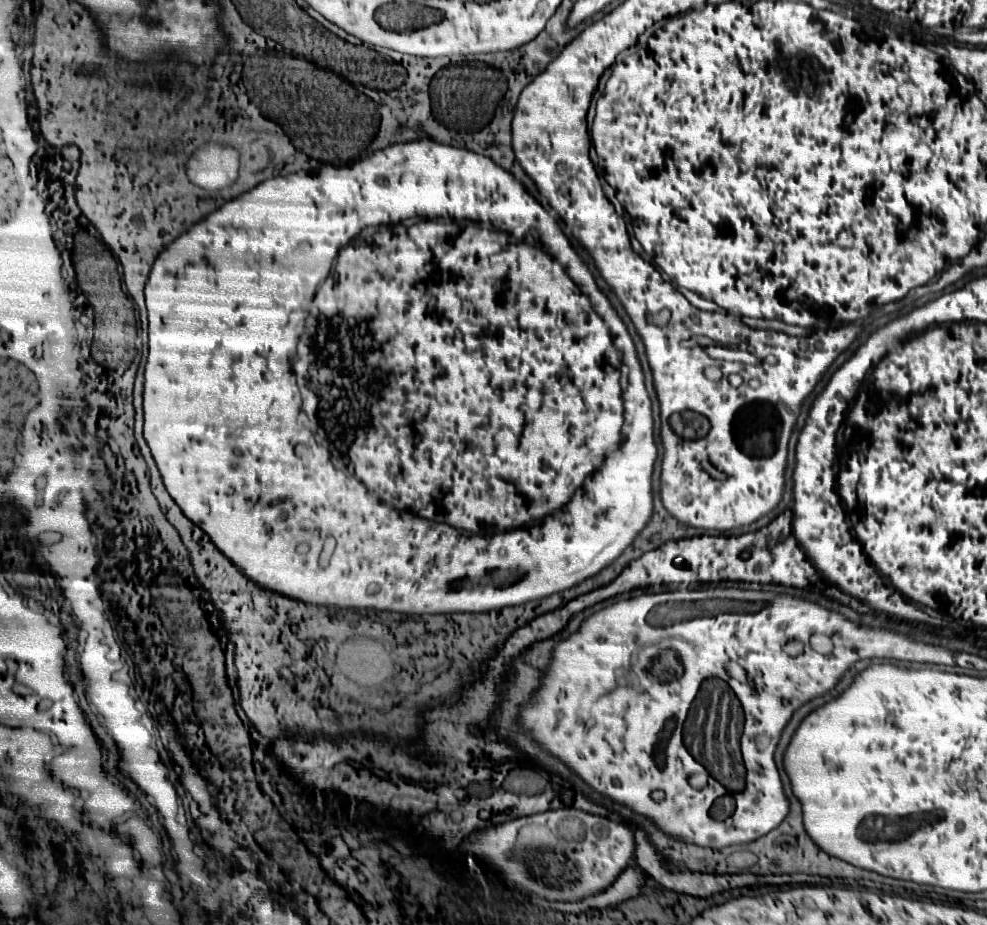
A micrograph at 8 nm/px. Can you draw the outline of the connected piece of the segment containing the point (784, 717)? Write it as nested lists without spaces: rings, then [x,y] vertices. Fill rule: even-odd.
[[[705,585],[701,590],[645,593],[631,600],[619,600],[589,616],[575,634],[555,646],[553,662],[541,680],[541,690],[533,702],[529,702],[531,710],[527,708],[529,704],[521,708],[521,724],[545,750],[559,756],[597,792],[649,816],[659,828],[679,840],[725,848],[757,840],[785,820],[789,814],[789,800],[783,792],[775,764],[777,740],[793,712],[835,688],[855,662],[867,658],[945,666],[963,666],[965,662],[949,650],[913,642],[907,636],[887,630],[857,626],[841,614],[829,612],[807,600],[775,592],[715,585]],[[707,598],[733,600],[733,612],[679,622],[647,620],[649,612],[659,604],[677,602],[677,606],[683,606],[687,600],[697,602]],[[813,632],[833,636],[835,648],[831,656],[821,656],[809,648],[809,636]],[[787,640],[803,642],[803,652],[799,656],[785,654],[783,646]],[[667,650],[677,652],[683,672],[677,678],[659,680],[647,672],[647,666],[653,656],[665,654]],[[729,660],[735,660],[745,668],[749,682],[741,684],[725,674],[725,662]],[[707,678],[725,680],[745,712],[741,754],[747,770],[747,784],[745,790],[737,792],[737,808],[727,820],[715,820],[711,816],[711,806],[725,794],[725,786],[713,780],[713,776],[689,756],[681,742],[681,716],[685,716],[685,704],[693,702],[697,688]],[[669,720],[675,728],[665,742],[665,764],[659,768],[655,758],[659,734]],[[697,772],[707,776],[707,786],[701,790],[689,784],[689,778]],[[655,790],[665,792],[661,802],[651,798]]]

